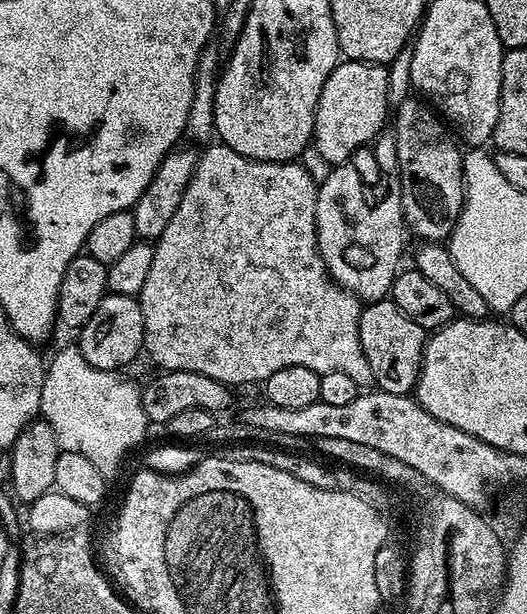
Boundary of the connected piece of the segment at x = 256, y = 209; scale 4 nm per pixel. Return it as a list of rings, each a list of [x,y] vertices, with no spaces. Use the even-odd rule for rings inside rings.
[[[220,141],[206,146],[204,150],[200,152],[195,173],[183,193],[183,201],[179,201],[179,209],[175,209],[175,217],[167,221],[167,229],[163,229],[163,233],[155,241],[151,273],[147,273],[147,281],[143,281],[139,298],[145,326],[144,354],[146,356],[149,354],[158,363],[161,371],[194,371],[207,377],[215,377],[215,381],[226,385],[234,385],[233,383],[261,385],[267,377],[271,377],[271,373],[279,373],[279,369],[287,369],[287,365],[303,365],[303,369],[315,369],[315,373],[320,375],[347,373],[347,377],[351,377],[351,381],[359,385],[372,384],[371,365],[367,365],[367,357],[359,341],[362,300],[353,292],[340,287],[330,277],[317,251],[315,201],[318,180],[316,178],[313,180],[312,173],[301,164],[301,161],[276,163],[262,159],[248,159],[243,153],[235,153],[235,149],[225,146]]]

